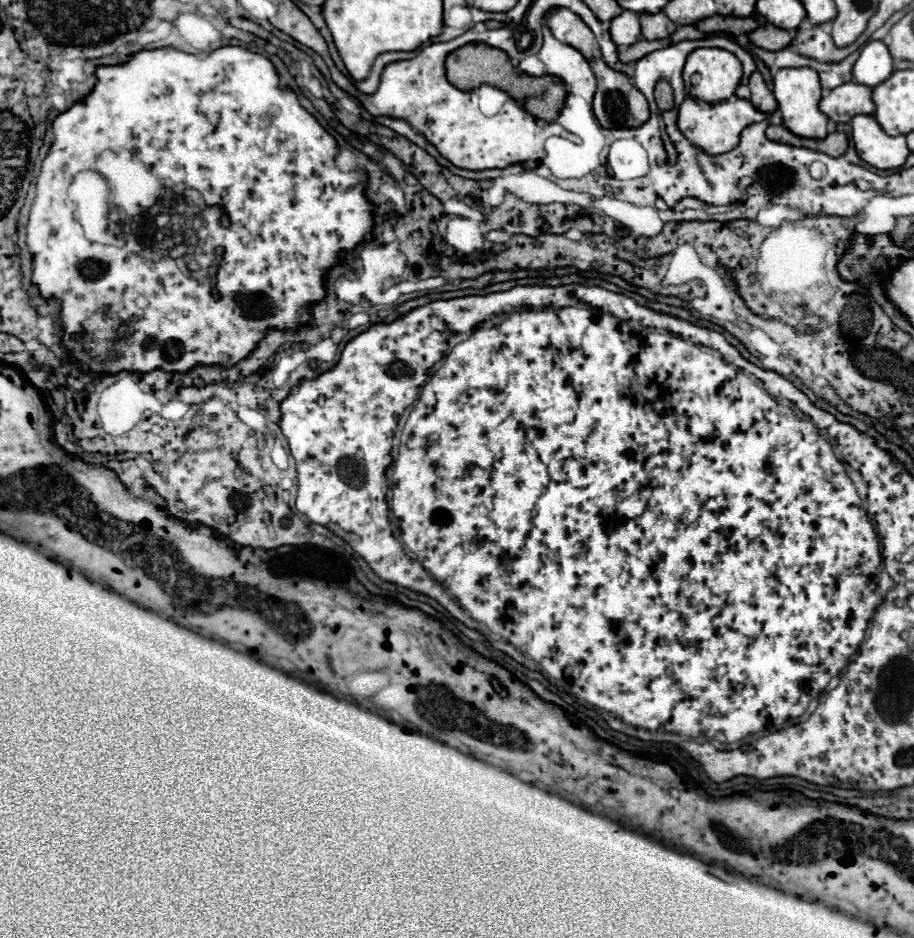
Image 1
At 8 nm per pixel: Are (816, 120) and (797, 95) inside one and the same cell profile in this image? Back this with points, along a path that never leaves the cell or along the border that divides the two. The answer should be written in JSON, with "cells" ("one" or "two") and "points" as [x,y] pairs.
{"cells":"one","points":[[803,110]]}

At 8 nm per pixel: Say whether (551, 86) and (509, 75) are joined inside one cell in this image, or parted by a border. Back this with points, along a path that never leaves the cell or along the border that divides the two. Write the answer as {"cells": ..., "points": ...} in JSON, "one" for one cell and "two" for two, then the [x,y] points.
{"cells":"one","points":[[530,90]]}

